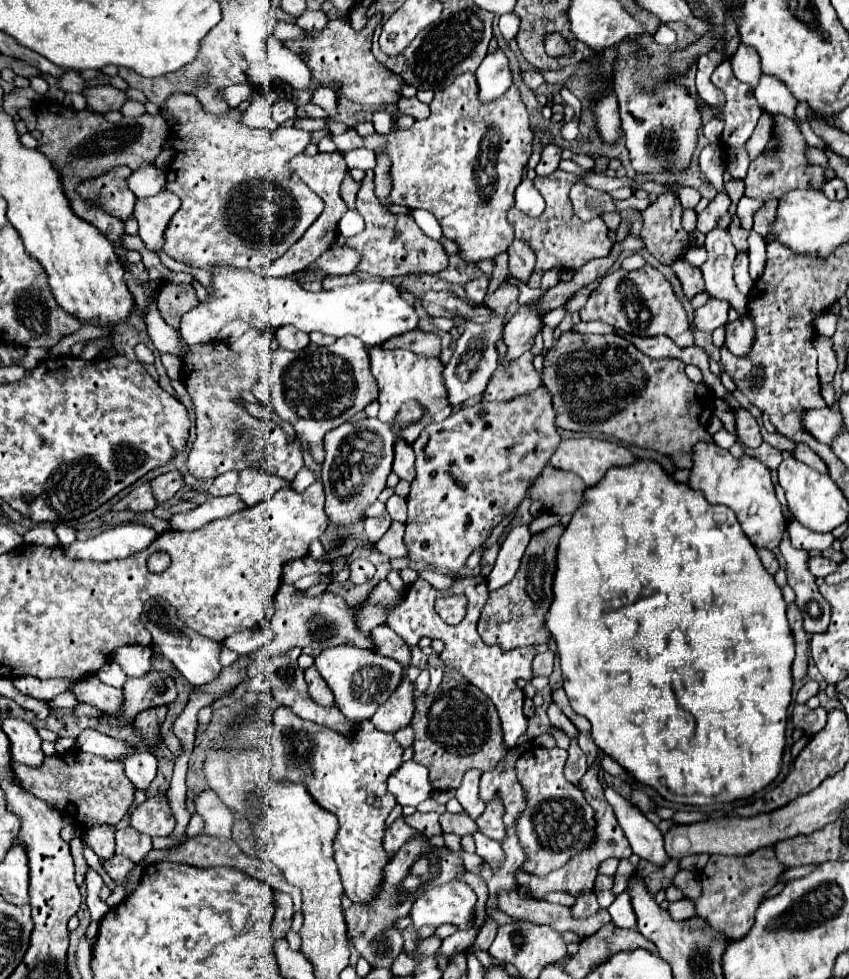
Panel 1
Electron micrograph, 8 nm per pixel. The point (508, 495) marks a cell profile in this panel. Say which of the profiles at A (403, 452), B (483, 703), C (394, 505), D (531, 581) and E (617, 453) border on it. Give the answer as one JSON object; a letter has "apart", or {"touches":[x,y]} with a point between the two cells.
{"A":{"touches":[414,463]},"B":"apart","C":{"touches":[406,511]},"D":"apart","E":{"touches":[553,451]}}

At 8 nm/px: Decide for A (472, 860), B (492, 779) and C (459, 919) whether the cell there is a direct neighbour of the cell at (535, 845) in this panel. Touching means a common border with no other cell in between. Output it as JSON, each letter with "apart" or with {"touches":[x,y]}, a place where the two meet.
{"A":"apart","B":{"touches":[519,787]},"C":"apart"}

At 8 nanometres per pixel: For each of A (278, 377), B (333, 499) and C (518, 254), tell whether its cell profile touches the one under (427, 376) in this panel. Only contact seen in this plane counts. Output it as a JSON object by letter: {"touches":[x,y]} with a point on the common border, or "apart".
{"A":{"touches":[371,374]},"B":{"touches":[382,421]},"C":"apart"}

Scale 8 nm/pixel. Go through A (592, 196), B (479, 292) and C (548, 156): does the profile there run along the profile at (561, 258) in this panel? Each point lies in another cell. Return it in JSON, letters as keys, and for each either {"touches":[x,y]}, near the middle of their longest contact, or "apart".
{"A":{"touches":[571,206]},"B":"apart","C":{"touches":[548,174]}}

